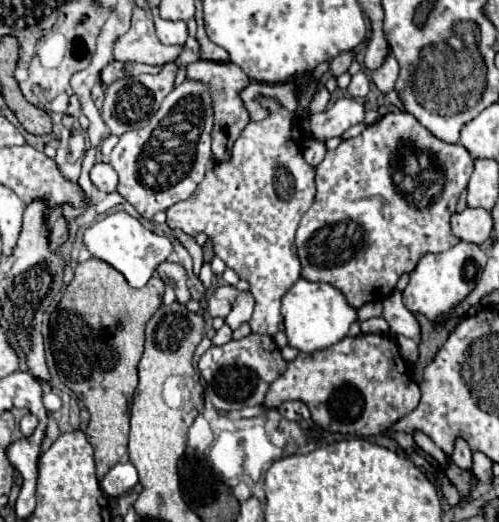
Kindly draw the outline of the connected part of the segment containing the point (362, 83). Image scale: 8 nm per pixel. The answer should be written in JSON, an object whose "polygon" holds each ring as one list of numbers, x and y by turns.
{"polygon":[[359,71,357,75,353,75,347,91,349,91,349,95,355,97,355,99,365,97,365,95,369,93,369,79,367,79,367,75,365,75,363,71]]}

